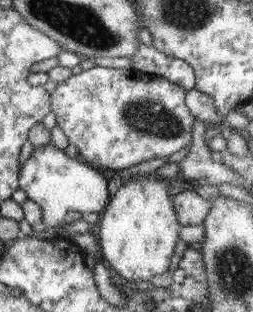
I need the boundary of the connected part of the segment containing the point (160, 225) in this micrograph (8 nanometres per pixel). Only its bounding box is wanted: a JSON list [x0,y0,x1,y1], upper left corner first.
[98,174,180,284]

